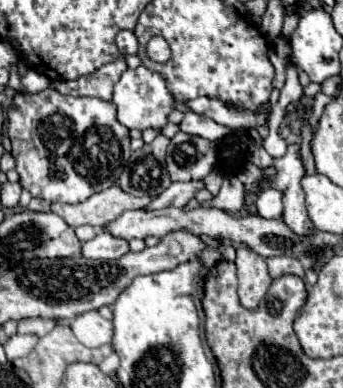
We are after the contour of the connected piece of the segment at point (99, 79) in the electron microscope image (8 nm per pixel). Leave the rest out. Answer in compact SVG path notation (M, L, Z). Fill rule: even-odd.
M119 56L115 62L101 66L89 76L55 82L55 90L59 90L61 94L71 94L71 96L95 96L101 100L111 100L113 86L119 80L119 74L123 74L125 70L127 70L127 62L123 56Z

